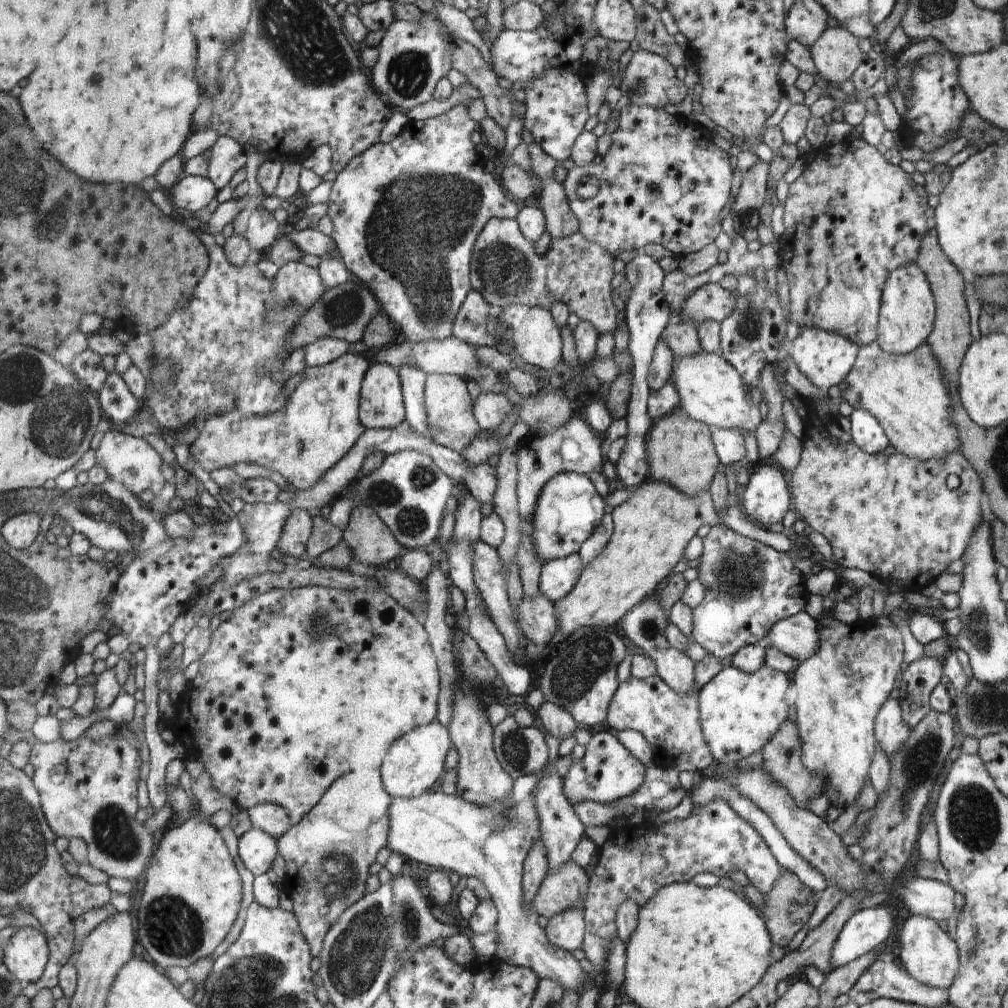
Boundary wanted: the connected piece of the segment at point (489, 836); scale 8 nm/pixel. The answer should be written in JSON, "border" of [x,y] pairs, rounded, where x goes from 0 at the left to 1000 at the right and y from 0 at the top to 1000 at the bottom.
{"border":[[[537,766],[534,769],[516,769],[509,773],[507,791],[491,801],[475,801],[473,798],[462,796],[452,789],[443,789],[436,782],[419,787],[416,791],[388,791],[386,800],[387,827],[383,837],[390,846],[398,847],[403,853],[425,859],[433,859],[441,865],[450,864],[457,870],[472,870],[482,880],[493,901],[494,911],[490,923],[493,925],[496,940],[492,947],[498,954],[517,959],[526,959],[537,972],[545,970],[555,974],[562,982],[570,982],[577,986],[586,976],[583,968],[575,959],[569,948],[563,942],[558,942],[545,935],[541,922],[534,916],[535,907],[529,898],[523,898],[520,890],[520,875],[518,868],[521,863],[521,851],[528,839],[536,832],[536,811],[532,804],[532,782],[536,778]]]}

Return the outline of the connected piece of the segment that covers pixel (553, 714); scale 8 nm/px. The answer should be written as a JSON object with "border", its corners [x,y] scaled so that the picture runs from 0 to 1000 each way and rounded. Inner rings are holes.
{"border":[[[541,695],[537,701],[531,705],[534,712],[533,718],[544,730],[550,730],[557,736],[569,729],[569,724],[573,720],[568,709],[558,700]]]}

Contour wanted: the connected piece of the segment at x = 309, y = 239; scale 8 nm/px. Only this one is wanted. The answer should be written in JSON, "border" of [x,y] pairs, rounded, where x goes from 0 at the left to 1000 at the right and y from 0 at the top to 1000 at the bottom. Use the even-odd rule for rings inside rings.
{"border":[[[282,223],[279,233],[286,235],[302,253],[312,252],[317,256],[321,253],[330,254],[333,244],[332,238],[327,233],[308,226],[292,229],[290,225],[291,223]]]}

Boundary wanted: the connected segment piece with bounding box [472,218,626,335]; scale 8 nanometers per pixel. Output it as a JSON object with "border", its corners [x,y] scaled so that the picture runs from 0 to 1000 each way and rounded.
{"border":[[[490,216],[486,224],[474,236],[474,248],[470,248],[470,286],[490,308],[504,303],[517,302],[525,305],[539,304],[548,307],[553,300],[561,300],[565,311],[570,310],[575,317],[587,320],[595,331],[611,331],[621,323],[621,309],[613,304],[613,291],[609,288],[609,276],[613,276],[613,255],[609,256],[593,241],[585,240],[575,229],[563,236],[548,237],[544,248],[532,252],[532,244],[517,231],[511,217]]]}

